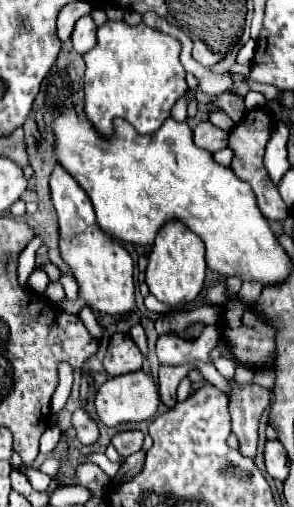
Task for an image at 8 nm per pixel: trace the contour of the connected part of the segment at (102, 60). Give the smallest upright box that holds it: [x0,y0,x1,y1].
[84,20,186,136]

